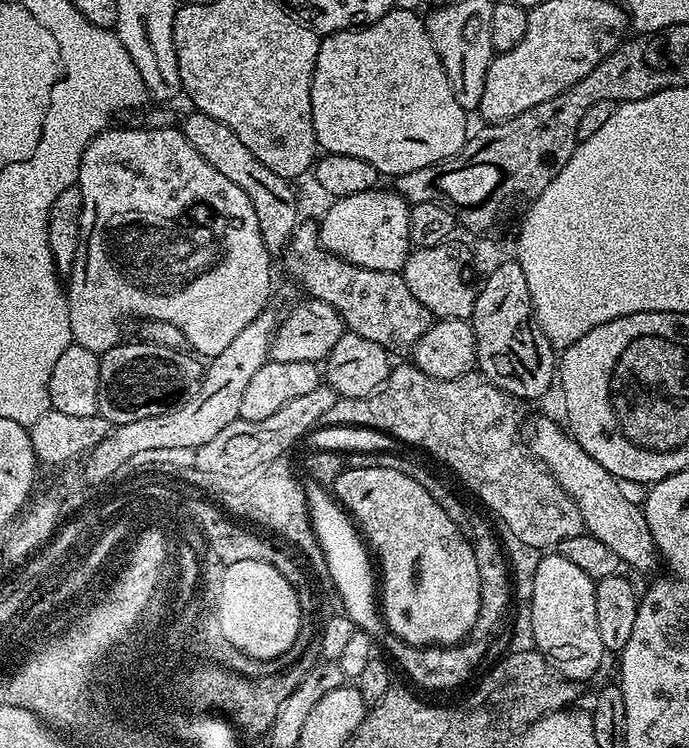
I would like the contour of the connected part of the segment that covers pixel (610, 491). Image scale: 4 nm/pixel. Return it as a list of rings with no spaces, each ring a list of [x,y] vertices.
[[[548,416],[538,417],[526,428],[528,451],[547,468],[562,490],[572,496],[584,519],[587,535],[605,543],[621,562],[627,566],[629,564],[634,571],[654,571],[658,565],[658,553],[643,507],[626,502],[625,496],[618,490],[618,480],[610,474],[610,470],[606,470],[606,466],[598,466],[598,462],[594,462],[594,458],[582,450],[580,443],[561,428]]]

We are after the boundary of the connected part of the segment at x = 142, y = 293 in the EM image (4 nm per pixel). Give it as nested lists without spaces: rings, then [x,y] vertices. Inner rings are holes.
[[[109,126],[99,132],[86,146],[80,163],[80,179],[78,187],[82,194],[82,218],[80,219],[80,241],[78,254],[74,258],[74,266],[66,276],[66,291],[68,293],[68,309],[70,310],[70,330],[72,338],[78,346],[86,346],[86,350],[102,354],[114,345],[121,343],[124,332],[124,320],[127,316],[136,316],[137,321],[157,320],[170,322],[170,326],[178,326],[182,334],[186,334],[186,342],[193,353],[204,358],[211,358],[222,354],[230,342],[245,326],[250,326],[258,314],[269,307],[268,295],[272,292],[272,259],[266,242],[259,230],[258,217],[254,212],[254,205],[242,190],[226,174],[222,174],[190,142],[186,142],[183,131],[179,127],[170,128],[116,128]]]

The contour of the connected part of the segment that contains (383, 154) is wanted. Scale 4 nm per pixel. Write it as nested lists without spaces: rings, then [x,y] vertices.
[[[395,7],[372,24],[349,28],[347,32],[334,32],[321,39],[312,75],[312,121],[317,145],[325,153],[350,154],[350,158],[362,158],[362,162],[370,162],[370,166],[374,166],[385,177],[395,178],[410,174],[414,170],[433,168],[436,164],[456,156],[464,148],[464,143],[470,139],[469,113],[465,112],[462,106],[458,106],[458,102],[454,99],[454,90],[450,90],[450,78],[446,78],[446,70],[434,50],[434,42],[428,33],[427,23],[421,17],[419,20],[418,17],[420,16],[415,11]]]

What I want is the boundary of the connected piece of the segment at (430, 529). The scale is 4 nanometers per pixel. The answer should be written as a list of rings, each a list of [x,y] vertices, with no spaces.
[[[370,469],[370,470],[346,470],[334,481],[334,496],[337,501],[350,513],[353,521],[358,525],[363,539],[374,549],[375,559],[378,562],[378,576],[384,579],[382,584],[382,617],[387,631],[393,637],[404,640],[408,644],[414,645],[457,645],[461,643],[469,634],[468,631],[477,627],[476,619],[480,609],[480,583],[478,582],[478,562],[474,562],[474,550],[460,532],[455,522],[447,517],[447,512],[434,502],[430,496],[413,478],[406,474],[398,473],[392,469]]]

